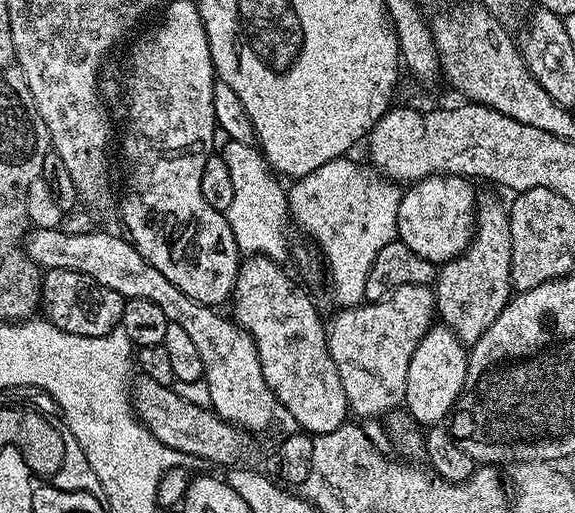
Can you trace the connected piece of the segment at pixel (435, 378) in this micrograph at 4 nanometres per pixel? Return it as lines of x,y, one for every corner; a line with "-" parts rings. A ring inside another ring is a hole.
432,324
431,329
417,343
413,359
409,359
409,375
403,388
406,412
420,426
432,427
446,422
455,401
463,394
463,384
467,374
468,346
459,341
449,326

